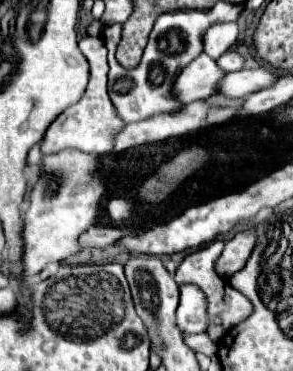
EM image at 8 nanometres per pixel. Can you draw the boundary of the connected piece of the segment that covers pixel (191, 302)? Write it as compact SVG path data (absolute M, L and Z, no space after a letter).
M180 287L180 299L176 310L178 329L184 334L204 333L210 317L206 315L206 303L202 291L196 287Z

